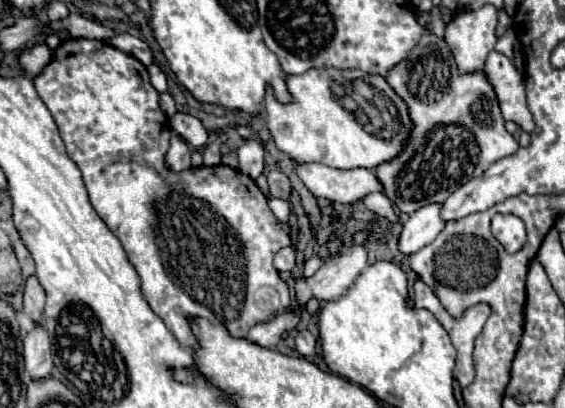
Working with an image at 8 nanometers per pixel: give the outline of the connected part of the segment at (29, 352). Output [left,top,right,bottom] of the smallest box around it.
[23,324,53,380]

